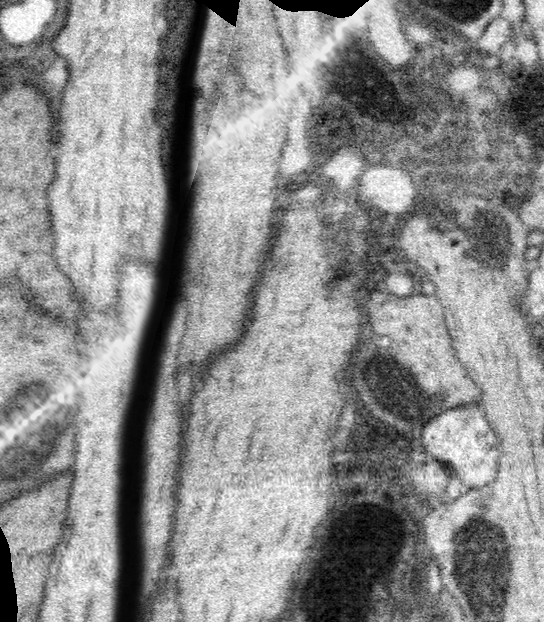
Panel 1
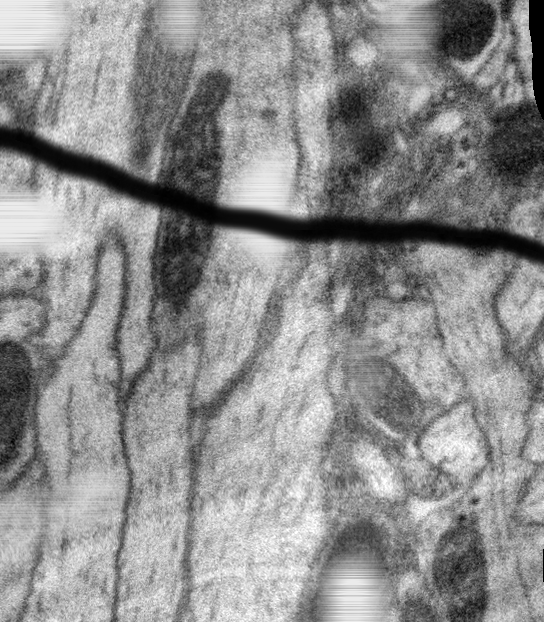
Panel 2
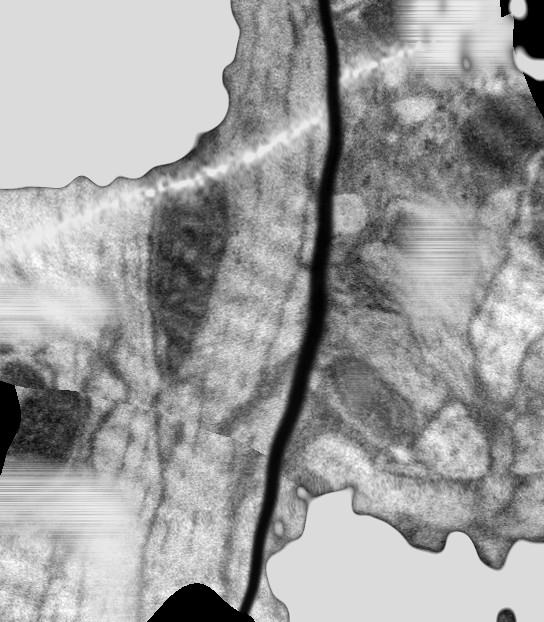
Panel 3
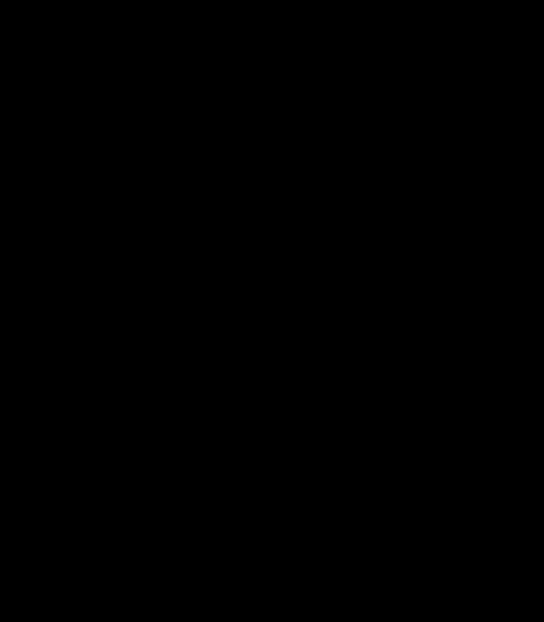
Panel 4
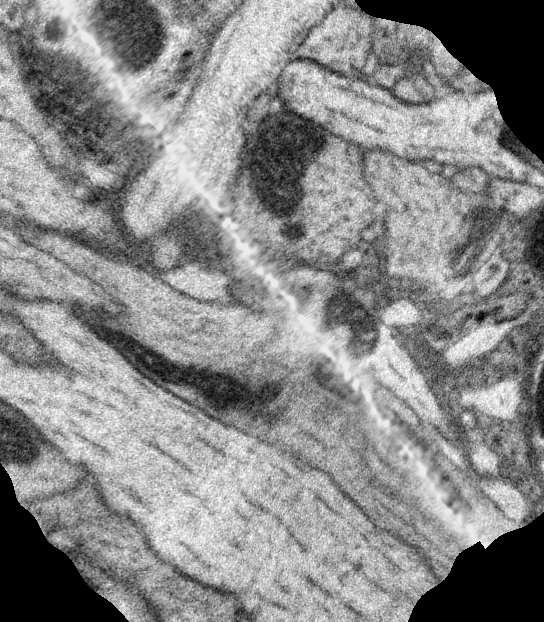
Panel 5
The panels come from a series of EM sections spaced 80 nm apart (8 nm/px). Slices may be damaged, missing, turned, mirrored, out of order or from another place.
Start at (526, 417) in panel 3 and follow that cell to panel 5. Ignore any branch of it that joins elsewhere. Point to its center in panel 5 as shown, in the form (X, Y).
(343, 40)

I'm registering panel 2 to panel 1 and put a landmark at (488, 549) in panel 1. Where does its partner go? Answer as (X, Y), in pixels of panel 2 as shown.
(469, 552)

